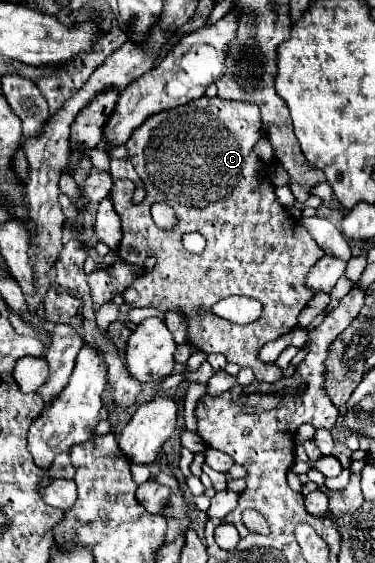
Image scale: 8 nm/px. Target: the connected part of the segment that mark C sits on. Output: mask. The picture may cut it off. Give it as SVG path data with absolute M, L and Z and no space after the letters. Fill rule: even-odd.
M203 95L183 107L155 113L141 127L137 127L131 139L125 143L129 159L147 189L145 199L141 203L133 203L131 199L135 183L129 179L119 179L113 185L111 201L123 225L123 239L119 245L121 259L135 267L141 267L145 257L155 257L157 261L153 271L141 275L137 281L133 281L129 289L125 289L125 301L131 307L155 307L159 311L179 309L187 313L191 317L189 343L193 343L203 353L223 353L229 363L249 367L257 381L275 383L277 379L281 379L281 371L273 363L259 361L257 351L265 343L289 333L297 325L301 309L311 299L311 291L305 289L303 279L309 273L311 265L315 265L325 253L307 233L307 229L283 211L281 203L273 195L273 183L269 179L261 179L261 159L253 153L253 145L259 137L261 117L255 103ZM157 201L167 203L175 211L177 221L173 229L161 229L155 225L149 209ZM189 231L199 231L207 239L207 249L203 253L195 255L183 249L181 237ZM229 295L247 295L261 301L261 317L247 325L235 325L217 315L191 315L199 309L211 309L211 305Z

